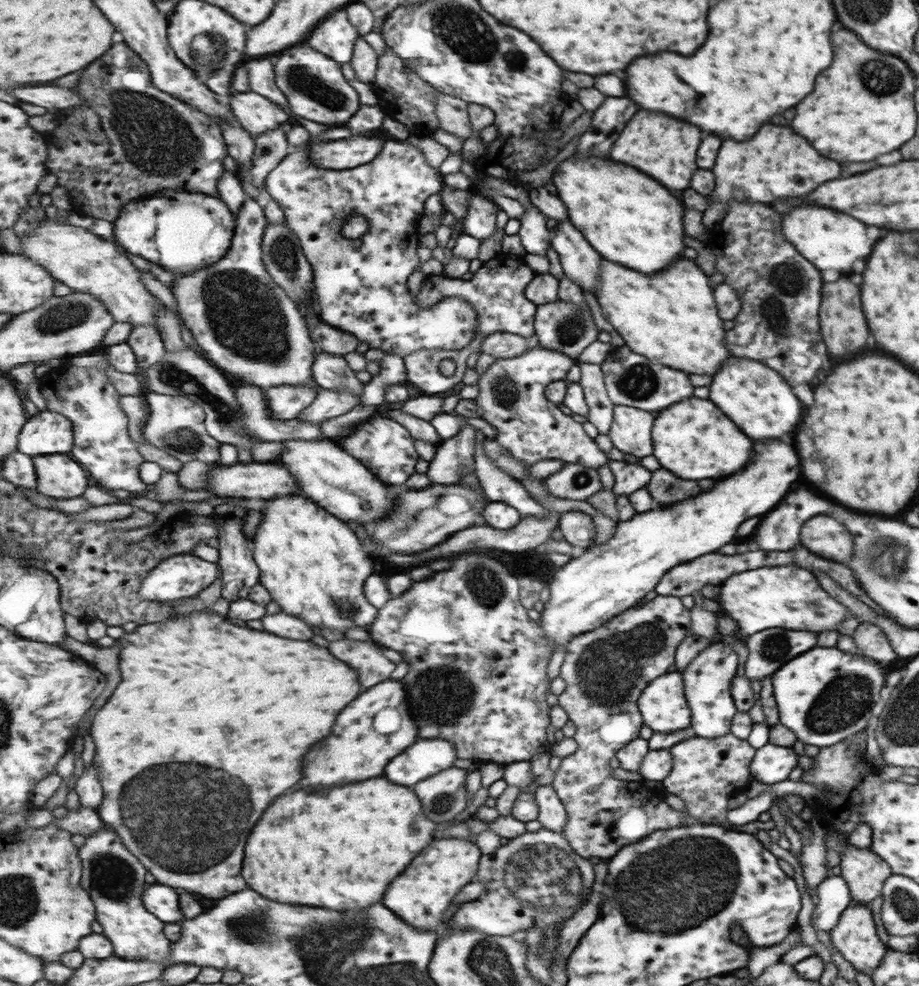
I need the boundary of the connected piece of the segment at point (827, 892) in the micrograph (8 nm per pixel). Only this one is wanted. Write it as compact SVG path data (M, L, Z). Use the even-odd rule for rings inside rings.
M839 875L825 877L814 891L819 901L810 916L811 927L815 931L829 933L841 911L852 904L849 889Z

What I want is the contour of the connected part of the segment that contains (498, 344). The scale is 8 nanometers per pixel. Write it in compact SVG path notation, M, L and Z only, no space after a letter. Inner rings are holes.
M495 332L485 337L481 352L497 359L515 358L531 352L538 345L536 338L525 338L509 332Z

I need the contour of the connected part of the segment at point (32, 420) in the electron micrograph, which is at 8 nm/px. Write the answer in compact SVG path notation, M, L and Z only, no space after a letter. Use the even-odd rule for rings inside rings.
M46 408L45 412L29 417L21 432L19 450L29 456L63 452L71 455L75 440L75 426L71 418Z

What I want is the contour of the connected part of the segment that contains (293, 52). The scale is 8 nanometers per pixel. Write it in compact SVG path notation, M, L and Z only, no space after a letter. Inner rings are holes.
M313 47L291 48L275 64L277 84L289 98L291 110L299 117L323 124L343 124L351 120L351 114L357 114L362 107L360 94L343 76L341 63L329 58L329 55ZM349 114L349 116L347 116Z

